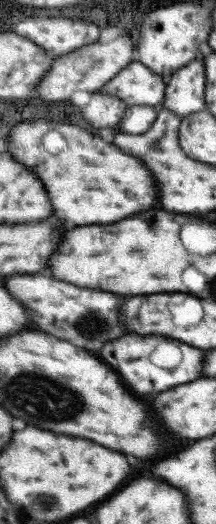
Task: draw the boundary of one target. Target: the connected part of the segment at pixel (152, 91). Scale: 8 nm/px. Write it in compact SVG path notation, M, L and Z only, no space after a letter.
M136 59L126 64L111 80L97 89L101 94L116 96L127 105L159 108L163 100L165 80Z

